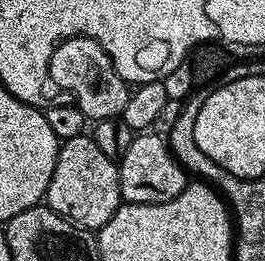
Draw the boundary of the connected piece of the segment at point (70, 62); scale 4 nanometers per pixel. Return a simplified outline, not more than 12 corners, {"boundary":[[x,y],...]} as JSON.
{"boundary":[[98,40],[59,43],[48,66],[61,85],[80,73],[85,120],[123,116],[130,85]]}

